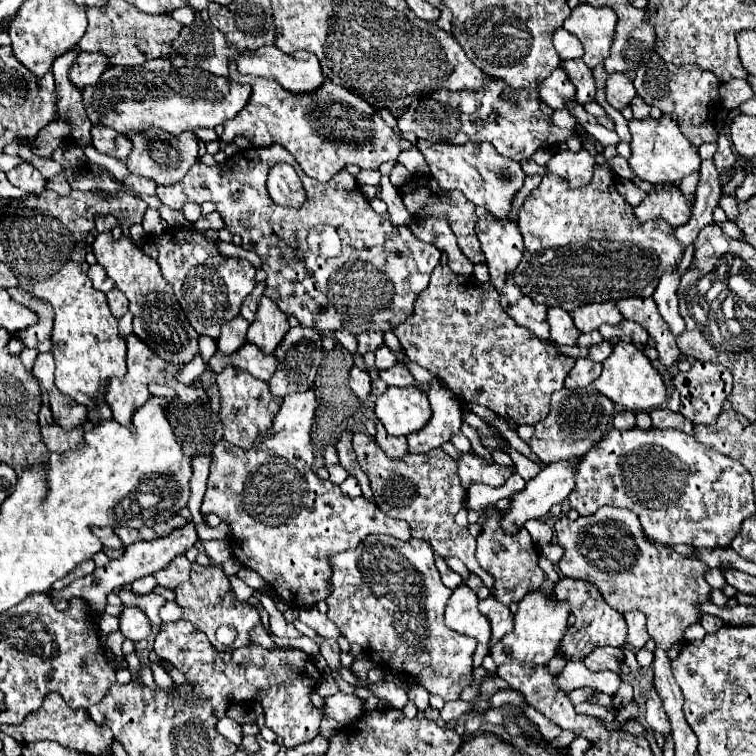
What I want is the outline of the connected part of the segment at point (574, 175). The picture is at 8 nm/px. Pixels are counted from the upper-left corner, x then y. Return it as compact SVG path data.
M568 149L568 151L560 151L558 155L554 155L548 163L548 169L552 173L568 179L572 187L580 187L582 183L590 181L594 165L596 165L596 161L590 151L580 149L578 153L574 153Z

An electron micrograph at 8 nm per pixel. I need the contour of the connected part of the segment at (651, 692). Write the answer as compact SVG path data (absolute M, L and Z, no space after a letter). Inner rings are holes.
M648 689L646 691L646 723L650 729L666 735L670 733L670 723L666 719L666 713L664 713L664 707L662 707L662 699L658 697L656 689Z

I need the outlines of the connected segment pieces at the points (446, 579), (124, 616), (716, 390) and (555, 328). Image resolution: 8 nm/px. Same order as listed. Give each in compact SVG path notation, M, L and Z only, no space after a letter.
M436 557L436 567L438 567L440 575L442 575L442 583L444 583L448 589L454 589L454 587L458 587L458 585L462 583L462 577L460 577L458 573L454 573L454 571L446 565L446 561L444 561L442 557Z
M124 607L120 613L120 631L126 639L138 643L150 635L152 625L138 607Z
M694 361L690 371L686 371L686 373L680 371L672 379L672 383L678 389L680 399L682 399L680 413L686 419L690 419L694 425L698 425L698 423L704 423L704 425L714 423L718 413L722 411L722 401L732 391L732 379L730 379L730 373L726 373L726 367L722 367L718 363L704 363L704 361Z
M560 307L548 309L548 323L550 323L550 335L558 345L576 345L578 337L582 335L572 321L572 315L568 311L562 311Z

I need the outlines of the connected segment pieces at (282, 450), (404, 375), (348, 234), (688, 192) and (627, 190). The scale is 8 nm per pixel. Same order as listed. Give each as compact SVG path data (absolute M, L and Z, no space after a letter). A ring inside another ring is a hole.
M304 391L304 393L294 393L294 395L286 395L286 399L282 401L282 407L280 411L276 413L274 421L272 421L272 427L270 431L262 437L258 437L254 441L254 447L252 449L240 449L240 447L234 447L232 443L228 441L222 441L214 447L214 457L212 457L212 465L210 465L210 477L208 477L208 489L206 489L206 495L204 495L204 501L202 501L202 513L216 513L222 521L228 521L230 523L230 545L232 545L232 551L234 551L234 557L248 569L256 571L268 585L274 593L278 593L288 605L294 605L294 607L312 607L320 601L324 601L328 595L330 595L330 587L328 587L328 579L330 579L330 565L326 563L328 555L332 553L338 553L342 549L354 549L366 535L372 535L372 533L384 533L384 535L392 535L396 539L410 539L410 527L406 527L406 523L398 521L398 519L392 519L388 517L386 513L382 513L378 509L376 503L368 501L364 495L356 497L356 499L350 499L346 497L338 485L334 485L332 481L322 481L316 477L316 473L312 471L312 461L314 461L314 453L312 453L312 437L310 437L310 429L312 429L312 423L314 423L314 411L316 411L316 395L314 391Z
M394 365L386 371L378 371L378 377L386 383L386 385L392 385L392 387L406 387L406 385L412 385L416 383L410 375L410 371L404 367L404 365Z
M252 147L238 151L228 157L226 163L216 167L206 167L198 161L194 167L190 167L182 181L168 187L160 185L158 197L170 209L180 209L186 201L198 205L212 201L222 215L226 229L232 235L240 235L242 247L258 253L262 259L262 269L268 273L266 295L286 315L294 315L300 325L320 332L333 333L340 327L350 333L362 333L368 329L394 329L398 323L402 323L402 319L406 319L406 315L410 315L416 297L422 289L426 289L436 267L436 255L442 255L434 245L416 239L408 225L396 227L390 223L388 215L378 215L348 171L340 171L328 183L320 183L304 175L296 159L284 147L266 147L262 151L254 151ZM276 163L288 163L296 169L306 191L306 201L302 207L280 207L270 199L266 179L268 171Z
M697 171L684 177L680 183L680 189L688 201L692 201L695 197L699 177L700 173Z
M616 177L616 184L619 193L632 207L639 205L647 195L647 193L636 187L630 180Z

